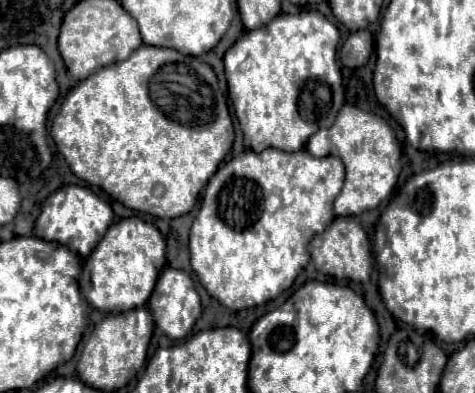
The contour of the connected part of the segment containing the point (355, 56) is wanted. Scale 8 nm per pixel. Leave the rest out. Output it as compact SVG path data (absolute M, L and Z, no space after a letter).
M367 30L355 32L345 40L345 46L339 54L339 60L347 68L363 66L373 52L373 36Z

